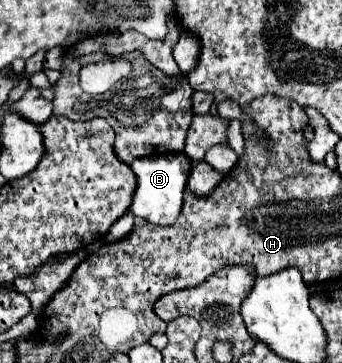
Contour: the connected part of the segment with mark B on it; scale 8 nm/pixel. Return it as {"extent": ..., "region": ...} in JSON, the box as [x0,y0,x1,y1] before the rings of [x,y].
{"extent":[130,153,192,227],"region":[[[166,153],[166,155],[140,157],[132,161],[130,167],[138,179],[138,187],[136,187],[130,211],[138,219],[144,219],[154,225],[164,225],[164,227],[174,225],[182,211],[182,199],[184,199],[184,189],[188,183],[192,161],[184,153]]]}

